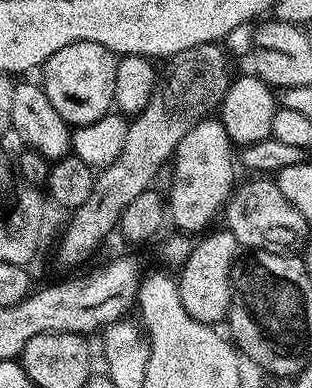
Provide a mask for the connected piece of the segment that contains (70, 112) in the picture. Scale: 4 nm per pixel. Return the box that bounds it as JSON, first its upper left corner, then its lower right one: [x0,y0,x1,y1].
[42,42,117,127]

